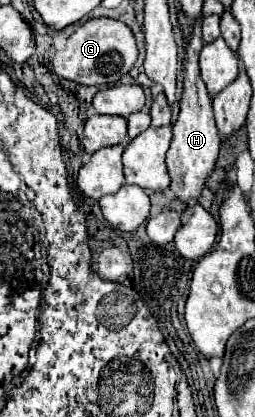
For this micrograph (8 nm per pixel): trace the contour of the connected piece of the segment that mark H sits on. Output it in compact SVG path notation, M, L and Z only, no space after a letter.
M201 17L195 21L189 43L187 43L187 57L183 63L183 95L181 95L181 111L179 119L173 123L173 141L167 151L167 167L171 175L171 191L175 191L177 199L189 203L195 203L201 195L201 189L205 185L205 179L211 175L217 155L219 155L219 131L215 127L213 109L211 109L211 97L203 85L203 79L199 75L199 51L203 47L201 39Z

